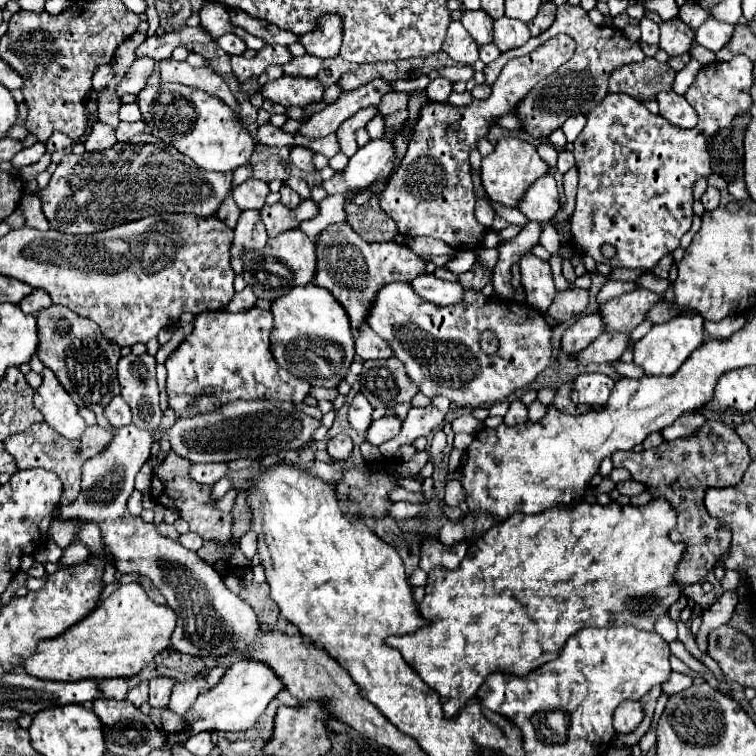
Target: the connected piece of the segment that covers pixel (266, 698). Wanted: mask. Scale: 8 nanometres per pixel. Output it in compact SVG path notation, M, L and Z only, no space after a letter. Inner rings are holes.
M243 659L243 661L237 661L215 687L211 687L207 693L201 693L185 715L177 715L169 709L163 709L161 727L169 735L185 731L187 737L197 735L199 731L217 731L217 729L219 731L245 731L257 723L265 707L281 689L283 689L281 679L267 665Z

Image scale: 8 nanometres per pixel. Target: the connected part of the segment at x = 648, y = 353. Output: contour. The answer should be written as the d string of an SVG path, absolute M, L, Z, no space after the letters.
M695 313L675 317L663 325L653 325L651 331L635 343L635 365L639 365L645 375L673 375L685 363L685 359L703 345L703 321L705 319Z

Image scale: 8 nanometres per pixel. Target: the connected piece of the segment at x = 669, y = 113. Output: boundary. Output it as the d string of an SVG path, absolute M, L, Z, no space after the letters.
M663 91L657 95L657 103L659 103L659 115L669 123L683 129L691 129L697 125L697 113L683 95L675 91Z

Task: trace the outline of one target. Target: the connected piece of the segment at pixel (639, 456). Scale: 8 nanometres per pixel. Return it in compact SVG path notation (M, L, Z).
M707 419L697 435L689 435L677 441L663 441L657 449L643 451L617 451L611 455L613 467L625 467L631 473L633 481L645 483L647 491L653 497L665 497L671 507L677 511L677 525L669 533L671 541L685 541L691 537L691 549L685 551L685 557L673 573L673 581L683 589L687 585L699 583L713 571L715 563L723 553L729 551L731 531L721 519L713 519L703 505L705 491L709 487L729 487L741 481L747 471L751 457L747 445L735 433L733 427L727 427L719 421Z

